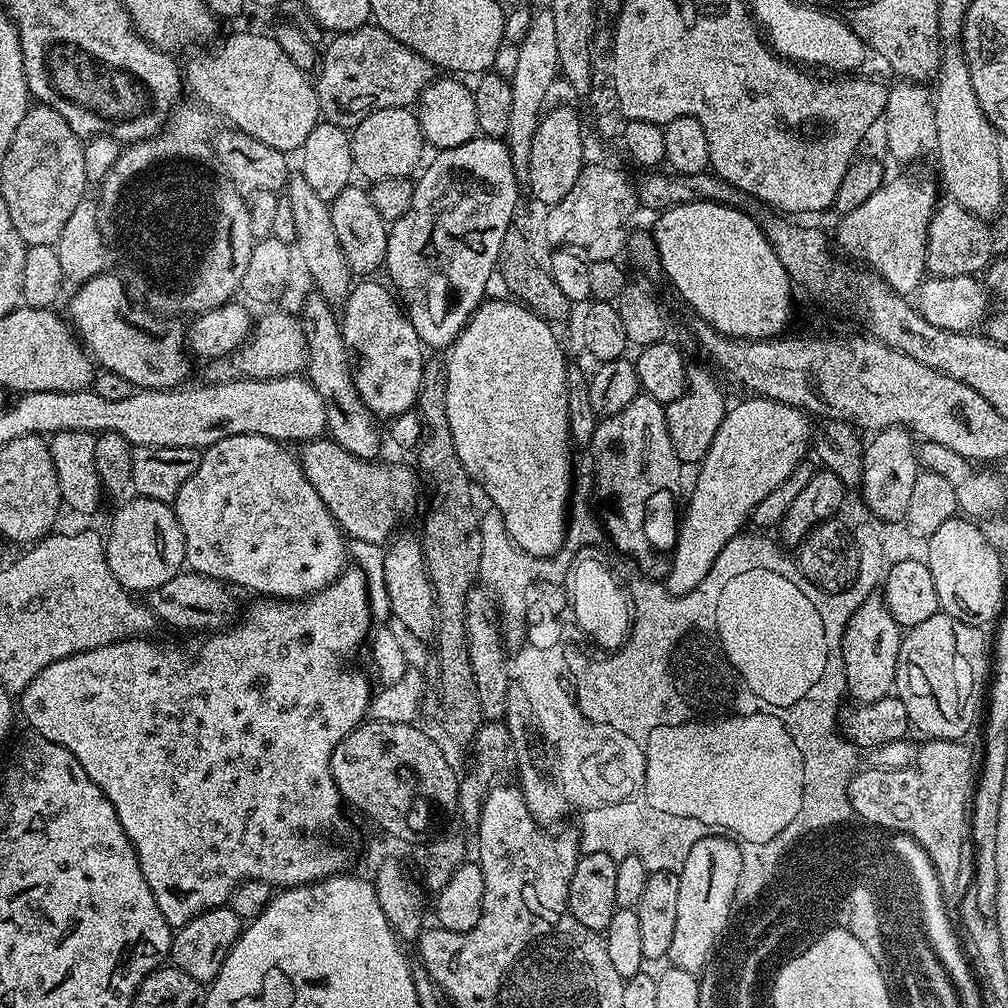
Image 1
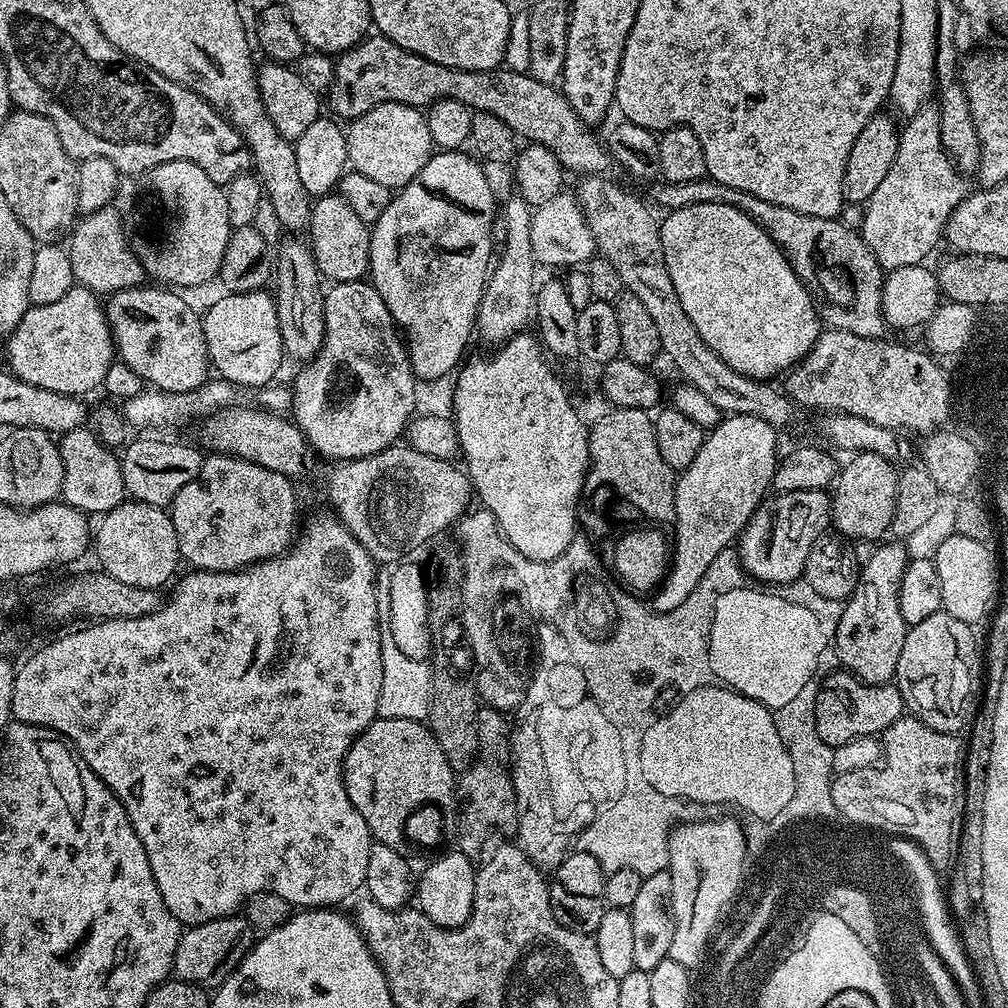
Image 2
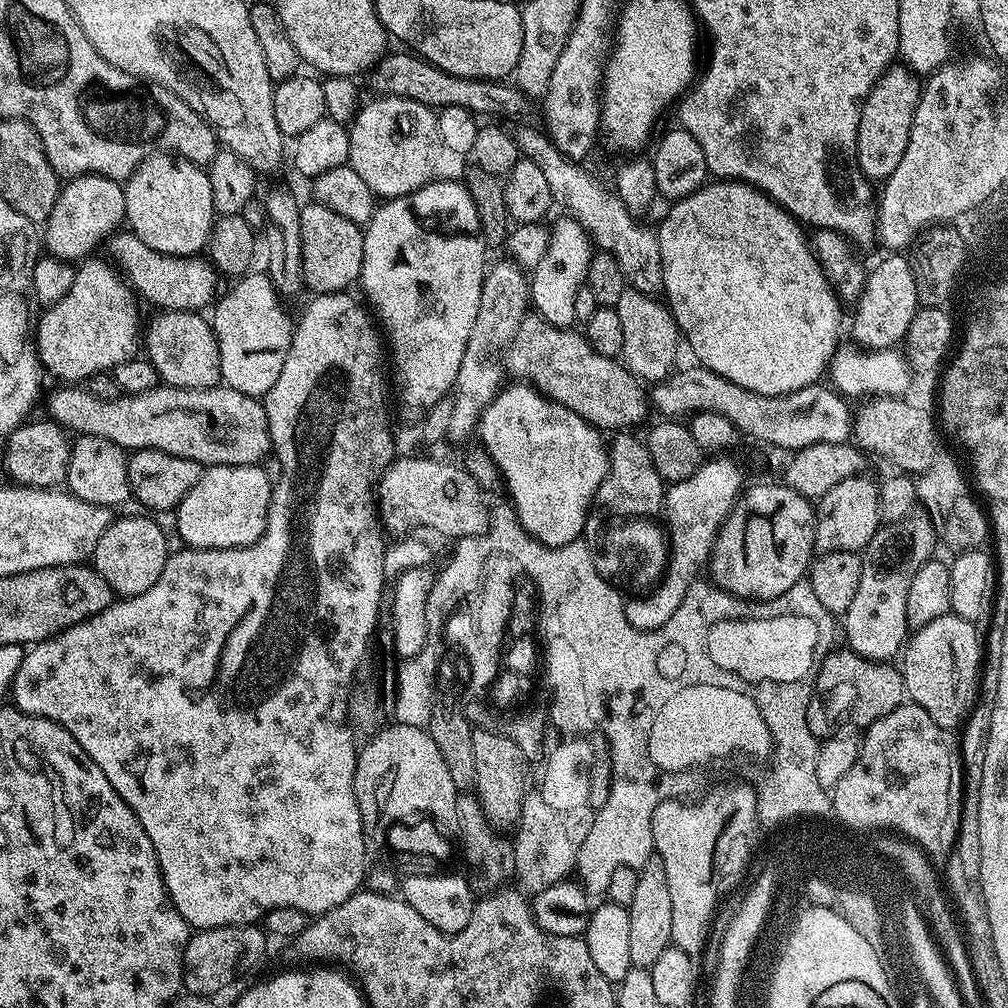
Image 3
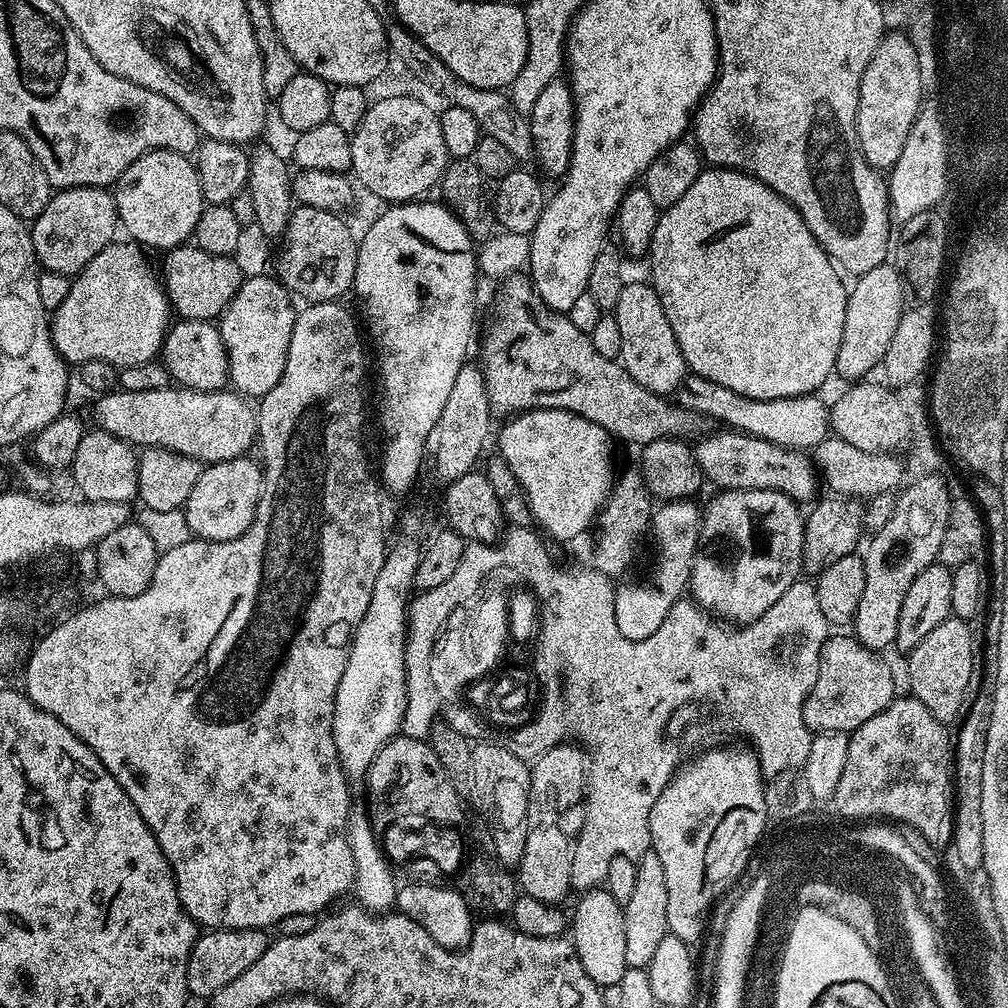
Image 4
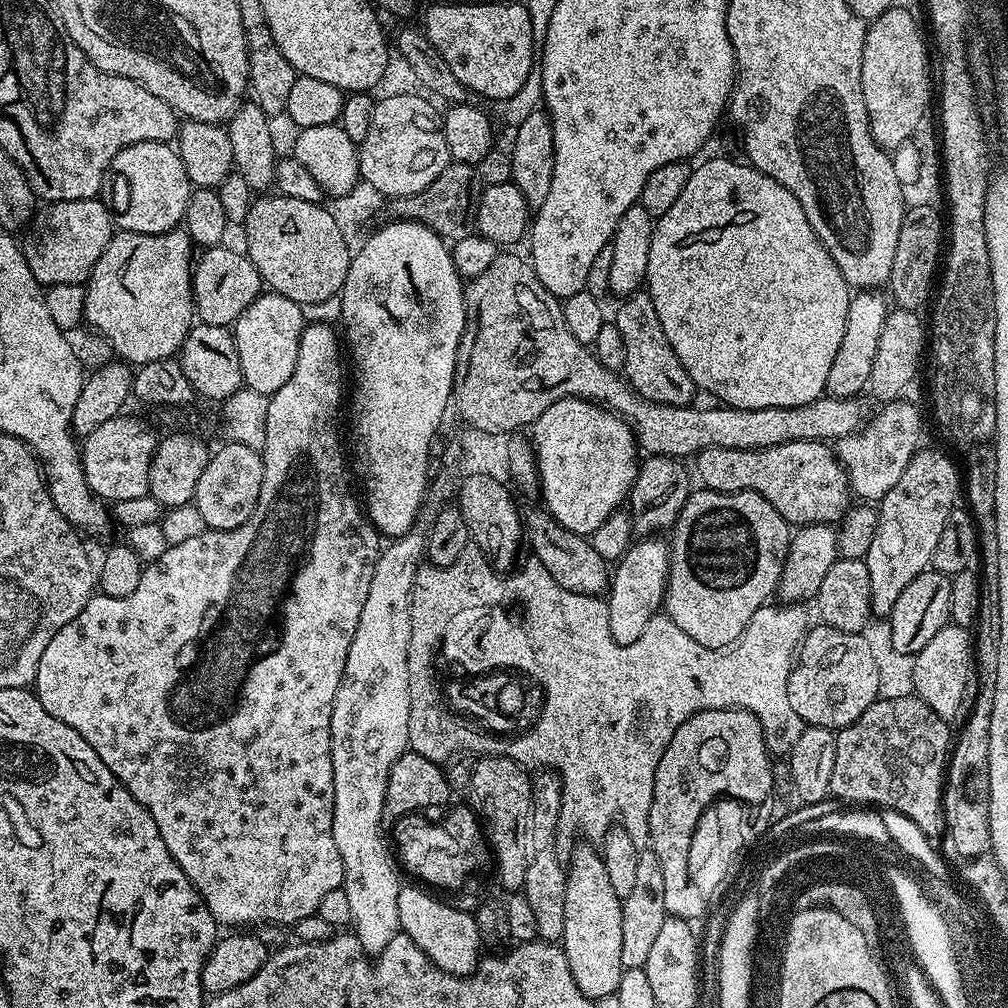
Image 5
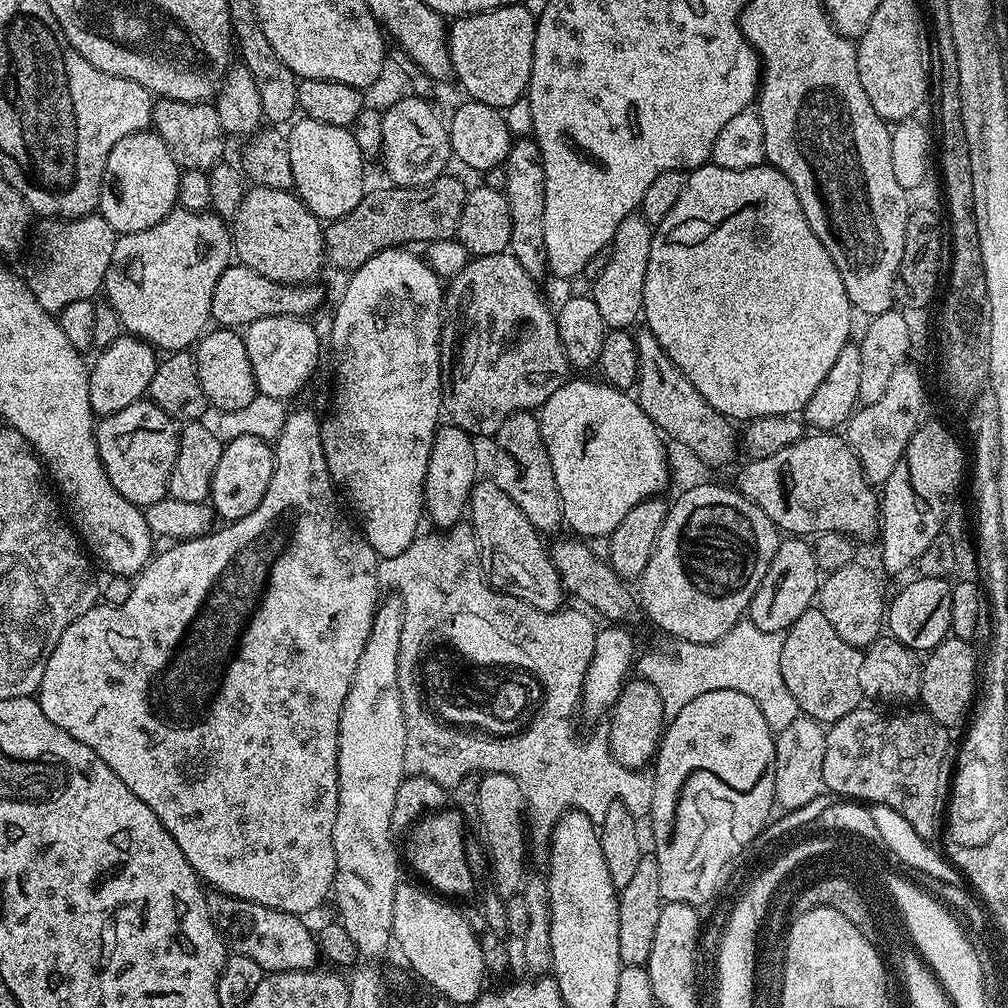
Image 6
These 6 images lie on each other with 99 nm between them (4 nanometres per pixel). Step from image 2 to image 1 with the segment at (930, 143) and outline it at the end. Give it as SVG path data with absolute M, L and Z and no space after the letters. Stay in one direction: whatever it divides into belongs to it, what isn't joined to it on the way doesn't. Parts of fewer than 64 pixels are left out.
M889 179L862 206L839 217L835 243L838 248L840 243L845 257L863 262L896 292L915 293L926 276L928 227L937 207L936 188L930 181Z

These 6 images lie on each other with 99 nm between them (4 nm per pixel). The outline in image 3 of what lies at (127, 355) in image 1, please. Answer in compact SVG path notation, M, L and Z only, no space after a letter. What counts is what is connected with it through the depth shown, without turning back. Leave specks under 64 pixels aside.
M161 311L148 324L142 344L148 347L146 358L169 388L215 388L221 383L218 342L211 323L199 311Z

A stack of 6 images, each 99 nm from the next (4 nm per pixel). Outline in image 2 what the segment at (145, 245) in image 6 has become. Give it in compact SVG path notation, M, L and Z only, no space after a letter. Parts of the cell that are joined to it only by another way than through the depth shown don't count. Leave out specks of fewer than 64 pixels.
M74 286L64 297L58 298L58 302L50 302L50 306L29 306L24 317L18 322L18 326L8 336L6 347L8 347L9 364L7 364L7 367L12 375L17 376L22 382L30 382L34 386L42 386L46 390L54 390L54 394L66 394L77 398L87 397L87 392L92 392L95 388L99 389L106 378L106 370L110 370L110 366L114 362L114 345L112 334L108 327L108 314L105 305L97 293L79 286Z

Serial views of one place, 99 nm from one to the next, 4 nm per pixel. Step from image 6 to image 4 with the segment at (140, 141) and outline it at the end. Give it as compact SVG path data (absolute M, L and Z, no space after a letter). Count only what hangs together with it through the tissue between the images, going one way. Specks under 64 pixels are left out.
M159 148L153 152L142 154L116 179L114 185L116 212L120 215L120 224L129 232L131 239L145 249L160 248L171 250L189 243L193 239L198 218L203 214L206 201L202 194L200 179L196 173L195 163L181 152L171 152L168 148Z

